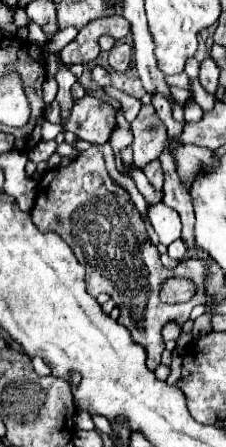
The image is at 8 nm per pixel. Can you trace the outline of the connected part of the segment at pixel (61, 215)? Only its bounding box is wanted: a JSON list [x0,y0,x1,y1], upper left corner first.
[30,148,206,370]

